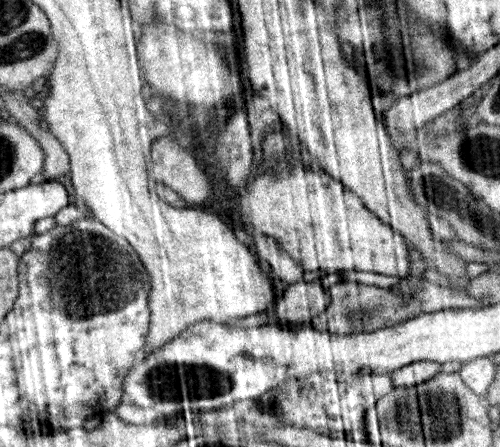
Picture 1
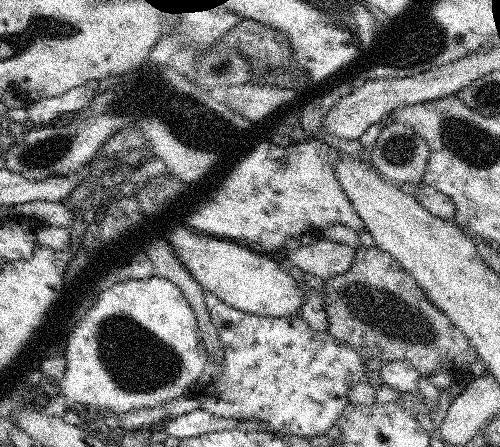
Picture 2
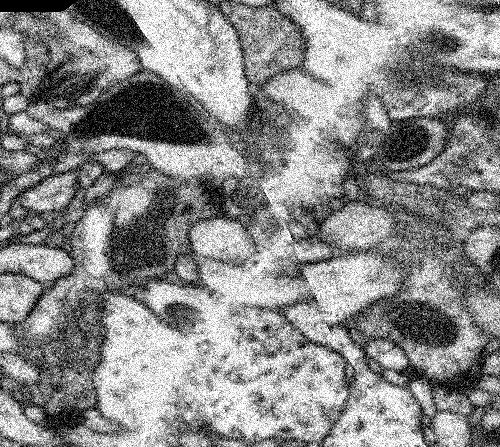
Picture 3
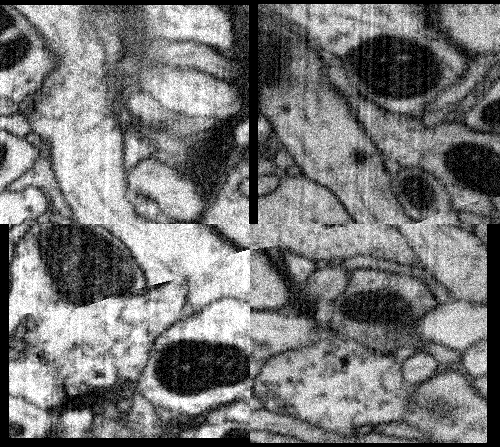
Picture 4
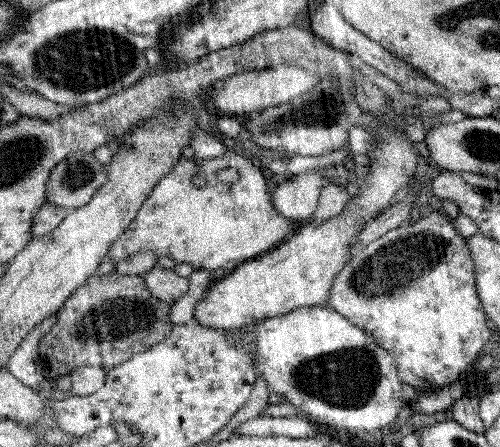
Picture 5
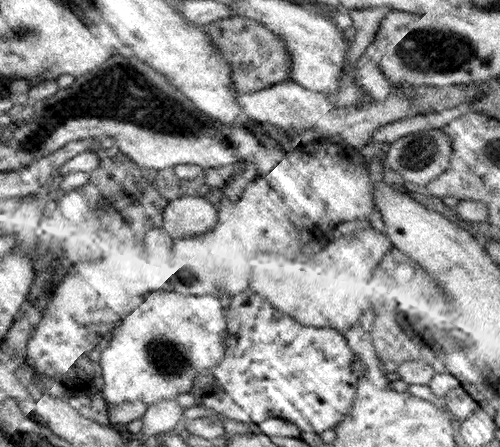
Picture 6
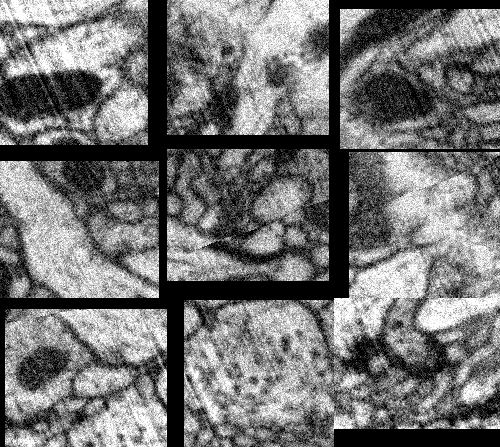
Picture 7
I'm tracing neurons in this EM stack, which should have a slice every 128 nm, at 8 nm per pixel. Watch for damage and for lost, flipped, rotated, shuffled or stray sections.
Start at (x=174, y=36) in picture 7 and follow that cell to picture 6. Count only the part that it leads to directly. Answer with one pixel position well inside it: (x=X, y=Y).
(x=257, y=58)

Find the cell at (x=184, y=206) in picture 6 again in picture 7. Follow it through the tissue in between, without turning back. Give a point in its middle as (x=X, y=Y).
(x=284, y=197)

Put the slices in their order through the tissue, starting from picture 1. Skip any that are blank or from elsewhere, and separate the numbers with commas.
1, 4, 5, 2, 6, 3, 7

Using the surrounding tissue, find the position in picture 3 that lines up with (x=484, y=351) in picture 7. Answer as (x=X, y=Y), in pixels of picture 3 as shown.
(x=3, y=395)

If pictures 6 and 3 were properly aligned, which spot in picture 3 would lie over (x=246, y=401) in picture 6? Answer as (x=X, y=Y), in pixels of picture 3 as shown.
(x=247, y=419)

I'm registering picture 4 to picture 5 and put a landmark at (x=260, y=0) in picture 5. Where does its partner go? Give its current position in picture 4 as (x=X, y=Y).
(x=218, y=9)

